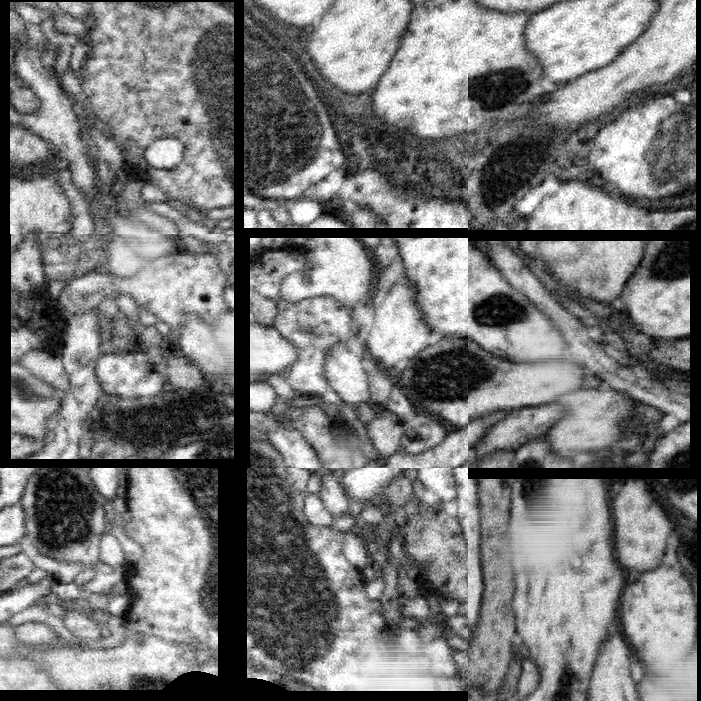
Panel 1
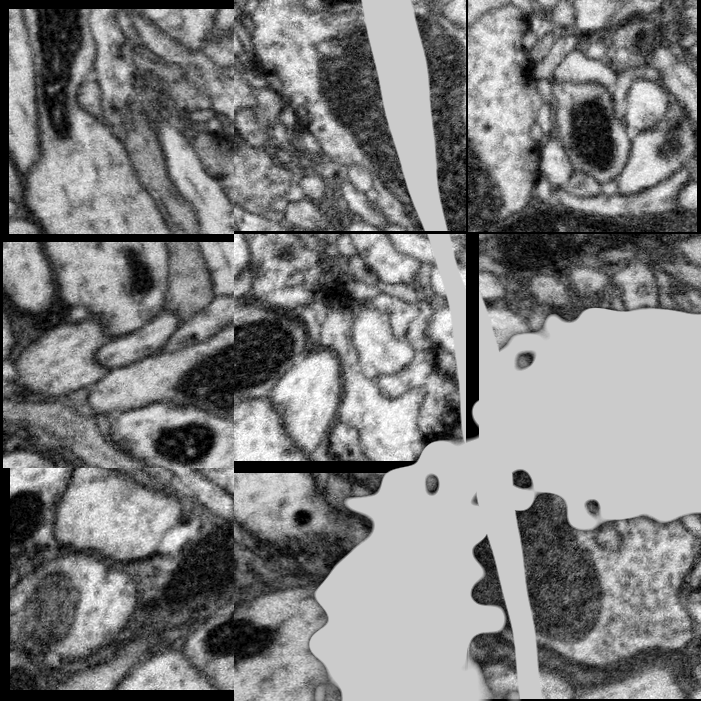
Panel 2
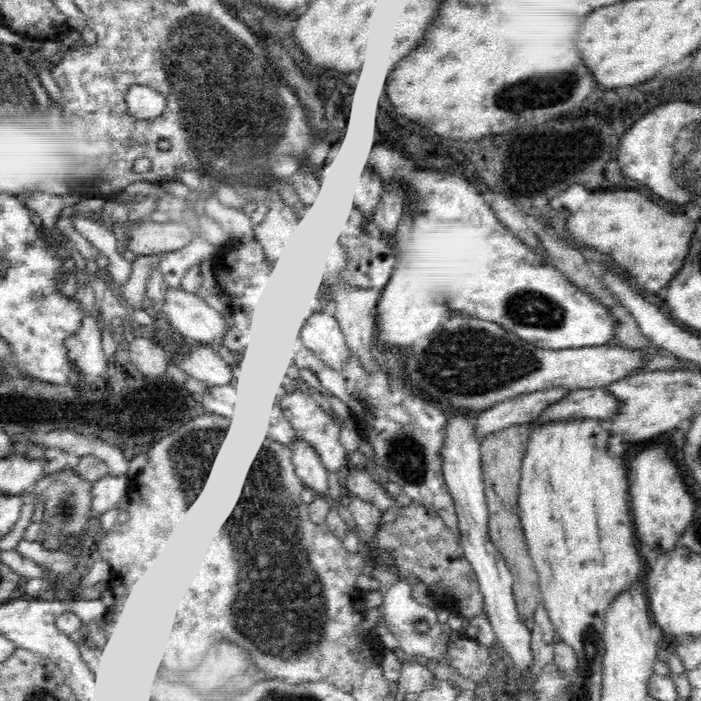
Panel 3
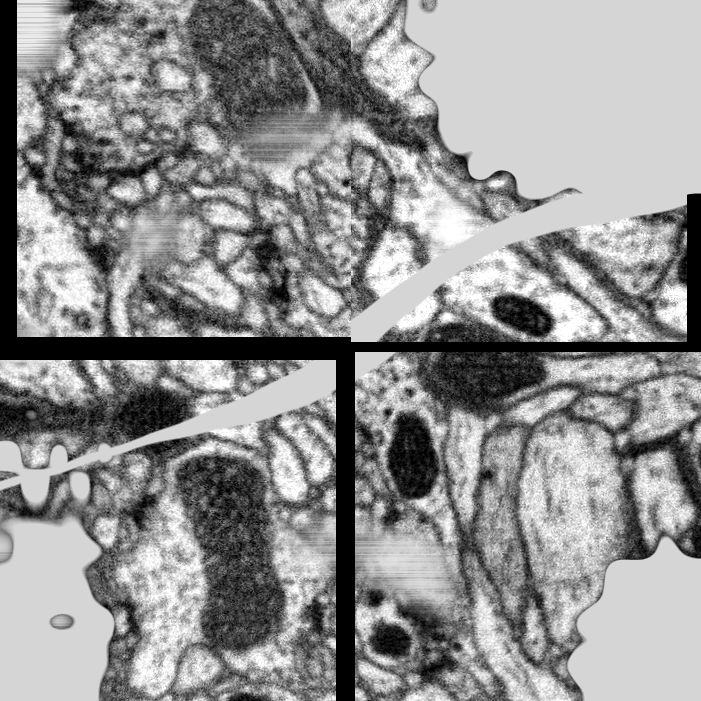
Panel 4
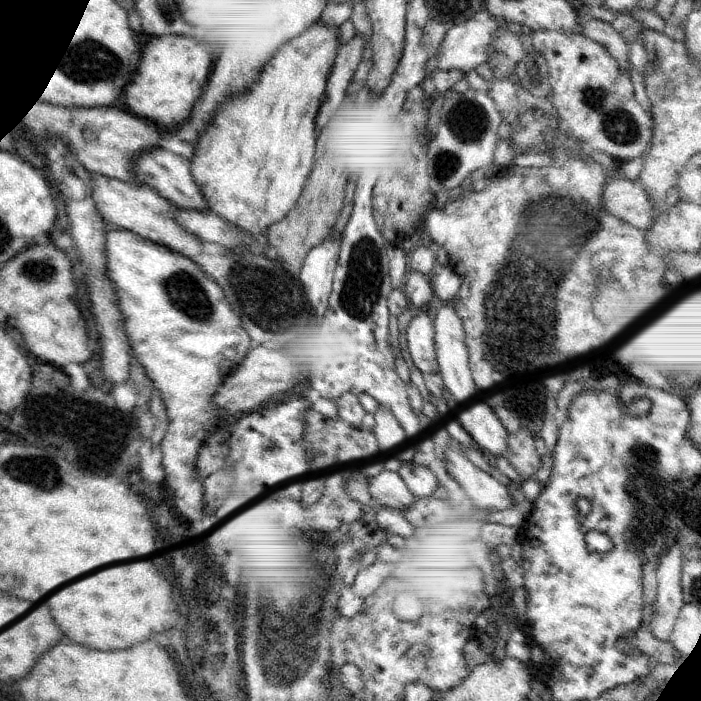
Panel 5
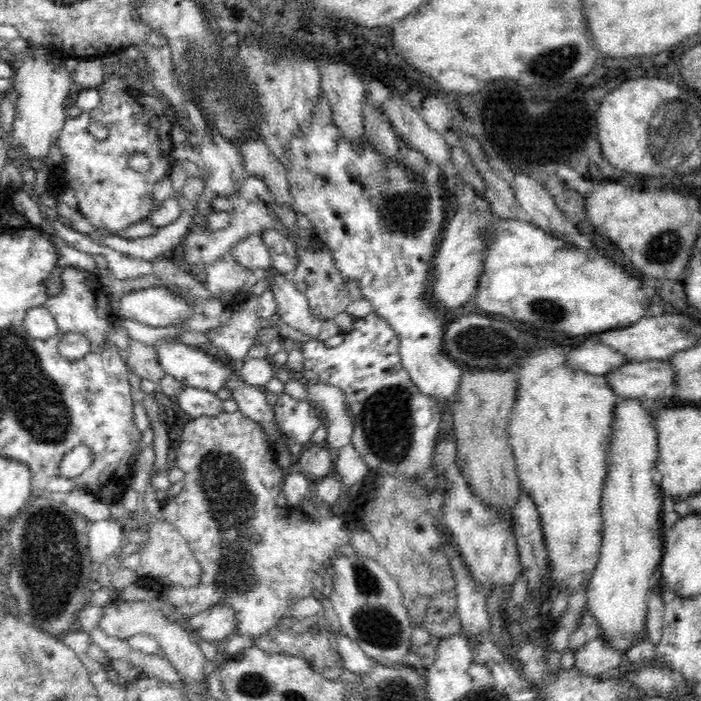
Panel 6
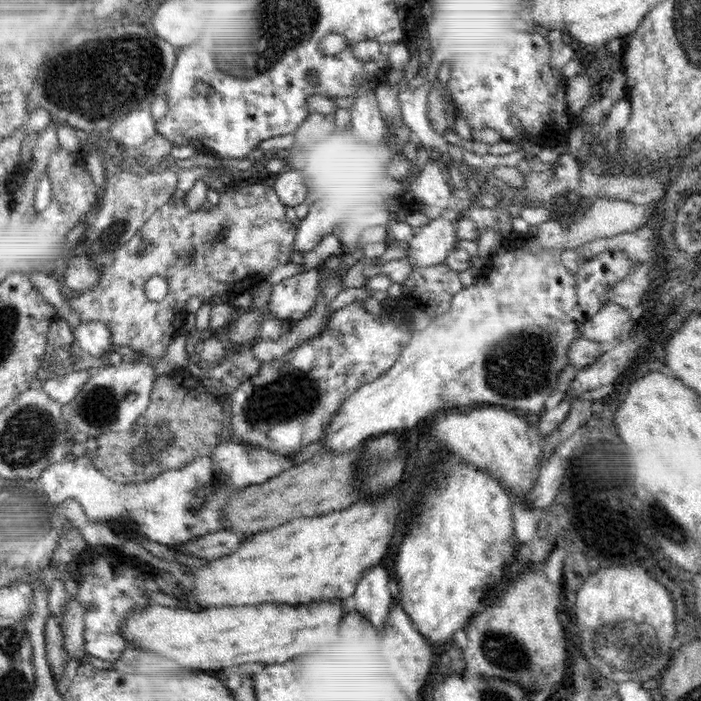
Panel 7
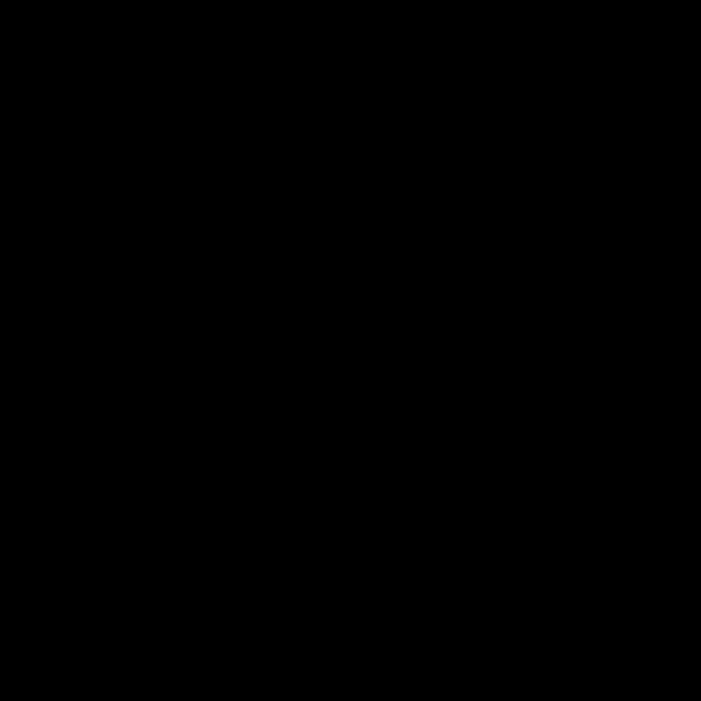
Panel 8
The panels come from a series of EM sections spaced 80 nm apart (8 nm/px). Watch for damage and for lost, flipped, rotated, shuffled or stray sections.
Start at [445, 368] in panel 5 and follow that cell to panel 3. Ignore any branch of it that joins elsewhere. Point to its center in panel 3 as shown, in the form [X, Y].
[310, 469]

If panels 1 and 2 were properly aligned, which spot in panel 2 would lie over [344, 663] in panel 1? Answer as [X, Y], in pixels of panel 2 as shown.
[297, 36]

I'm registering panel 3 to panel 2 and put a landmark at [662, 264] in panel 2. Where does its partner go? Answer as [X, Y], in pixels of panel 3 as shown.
[47, 377]

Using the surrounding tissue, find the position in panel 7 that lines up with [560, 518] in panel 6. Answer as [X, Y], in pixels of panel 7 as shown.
[207, 574]

